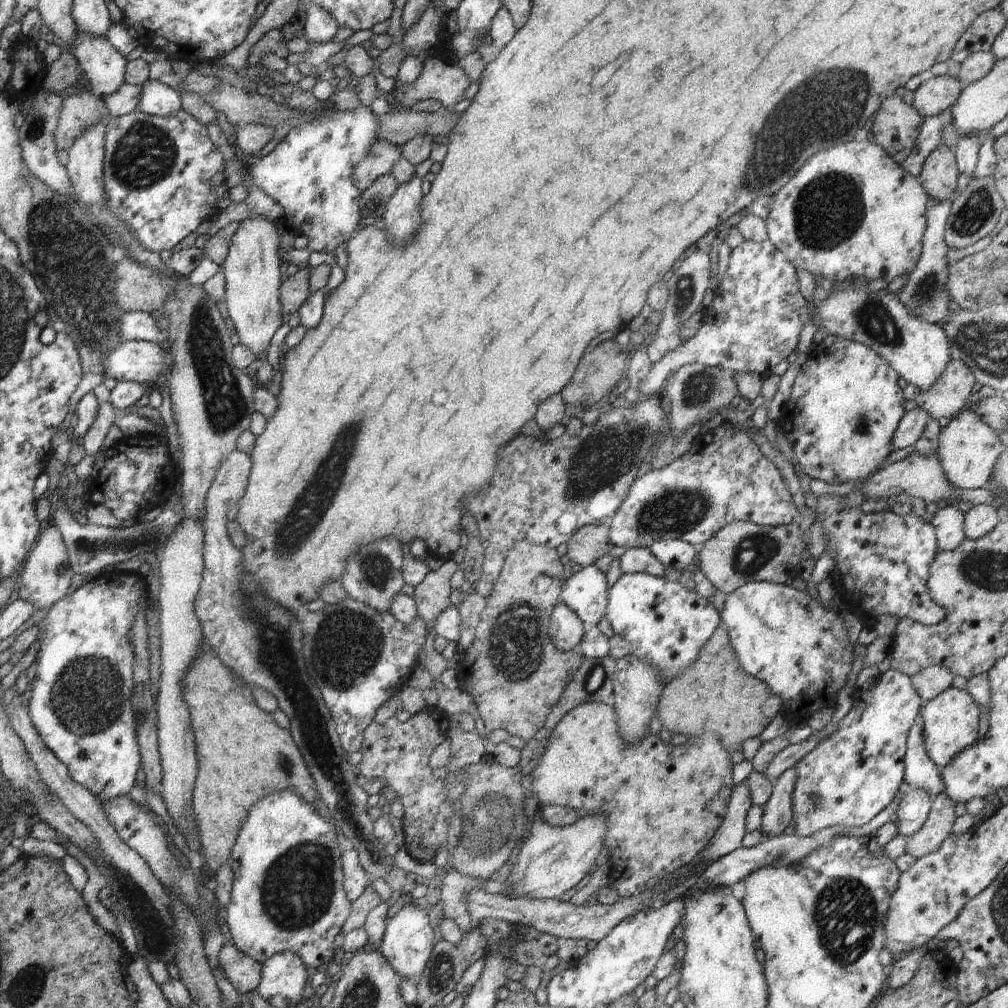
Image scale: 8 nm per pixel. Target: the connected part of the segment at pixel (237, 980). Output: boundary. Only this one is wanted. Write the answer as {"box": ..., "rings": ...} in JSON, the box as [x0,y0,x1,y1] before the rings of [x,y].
{"box":[218,941,262,997],"rings":[[[232,941],[224,943],[218,953],[220,970],[237,990],[239,997],[256,991],[262,980],[262,965],[240,952]]]}

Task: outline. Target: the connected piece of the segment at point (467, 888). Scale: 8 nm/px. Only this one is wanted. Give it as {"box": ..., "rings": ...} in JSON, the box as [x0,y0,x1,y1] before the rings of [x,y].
{"box":[436,867,484,934],"rings":[[[448,867],[436,881],[441,887],[444,917],[454,920],[462,934],[474,929],[467,896],[472,891],[482,889],[483,881],[484,878],[480,876],[463,875],[451,867]]]}

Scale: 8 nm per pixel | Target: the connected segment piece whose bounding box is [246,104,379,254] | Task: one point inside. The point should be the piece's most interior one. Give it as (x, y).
(309, 173)

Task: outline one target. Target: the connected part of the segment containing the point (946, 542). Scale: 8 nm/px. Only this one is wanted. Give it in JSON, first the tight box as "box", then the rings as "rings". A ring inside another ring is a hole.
{"box":[929,505,966,551],"rings":[[[954,505],[938,510],[929,522],[935,528],[939,550],[953,551],[966,540],[963,527],[963,512]]]}

